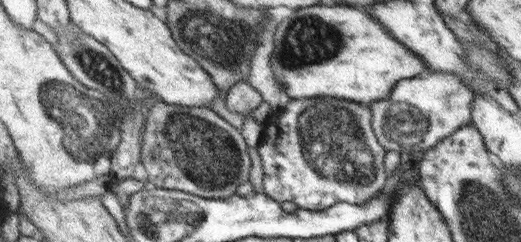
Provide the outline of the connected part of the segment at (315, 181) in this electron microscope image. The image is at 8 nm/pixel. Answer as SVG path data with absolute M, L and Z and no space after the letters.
M333 97L292 99L285 109L273 113L265 124L264 144L258 149L264 172L264 192L278 202L292 201L301 209L318 212L339 202L367 203L385 183L381 163L385 151L372 131L371 119L371 108L362 107L357 102Z

